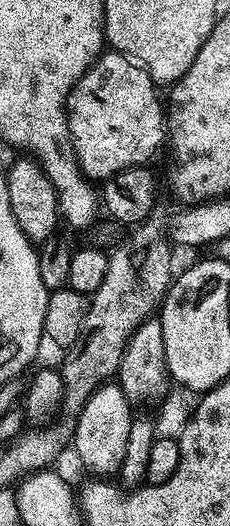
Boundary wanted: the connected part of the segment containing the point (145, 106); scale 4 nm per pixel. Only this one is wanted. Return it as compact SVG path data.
M104 52L96 59L96 63L87 70L83 76L78 80L78 84L73 88L68 97L68 127L70 128L70 136L72 137L72 147L76 153L76 159L80 165L80 172L85 178L89 180L107 180L114 177L118 172L129 170L135 166L144 166L156 154L156 149L163 147L166 142L166 110L162 105L162 98L156 95L158 90L157 83L152 81L152 78L146 73L143 66L134 58L128 57L126 54L119 52Z

